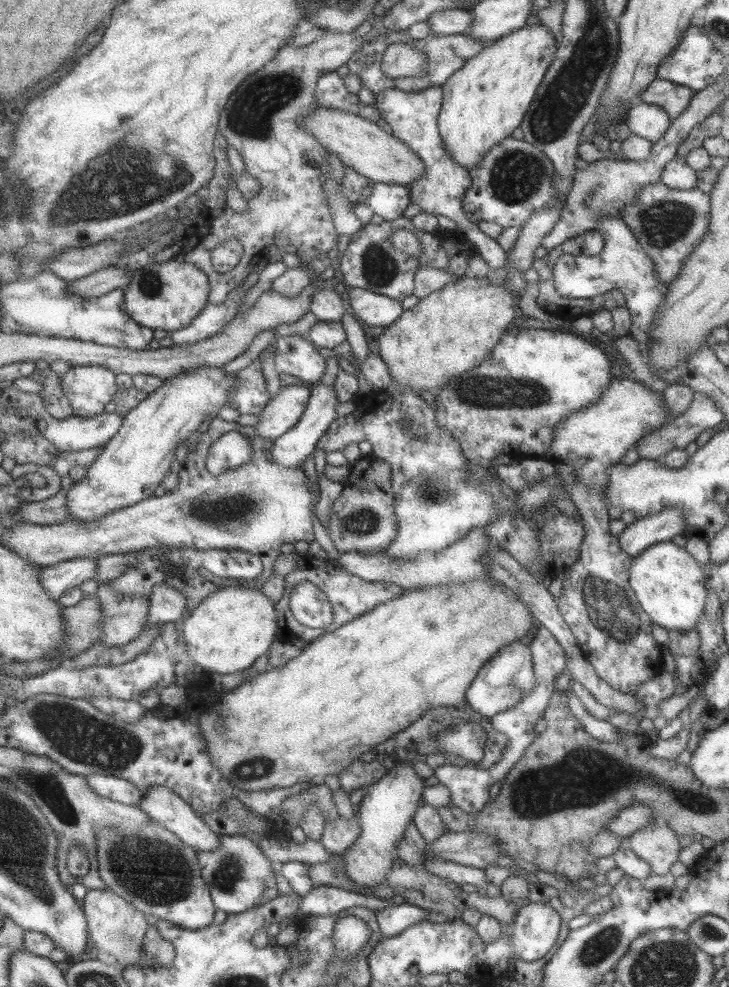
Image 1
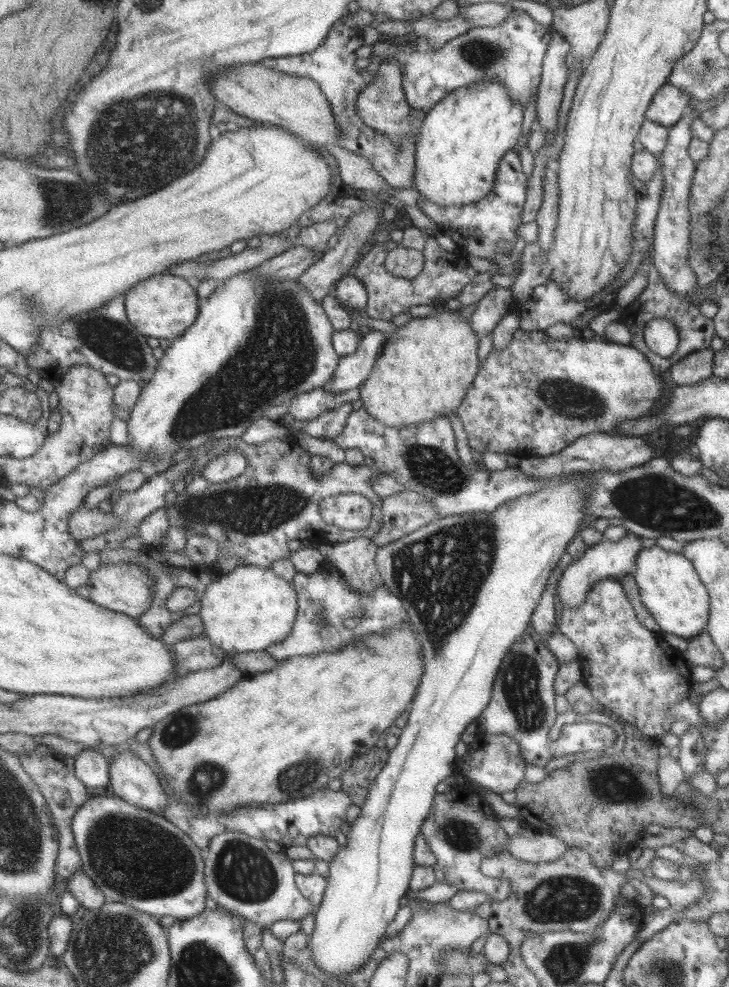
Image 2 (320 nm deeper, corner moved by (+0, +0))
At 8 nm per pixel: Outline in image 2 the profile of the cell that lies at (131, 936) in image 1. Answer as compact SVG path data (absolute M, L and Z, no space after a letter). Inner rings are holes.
M83 869L76 870L67 879L67 890L89 910L99 910L107 902L106 894Z

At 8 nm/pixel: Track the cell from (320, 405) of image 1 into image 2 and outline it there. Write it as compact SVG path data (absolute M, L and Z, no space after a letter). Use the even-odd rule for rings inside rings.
M372 330L359 339L353 354L337 360L338 367L325 388L330 393L340 393L358 386L369 376L375 359L380 356L387 334Z

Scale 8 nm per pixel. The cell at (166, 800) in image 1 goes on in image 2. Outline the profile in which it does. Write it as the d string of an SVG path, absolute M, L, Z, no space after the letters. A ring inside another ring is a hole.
M124 747L121 754L117 754L110 764L112 791L118 797L124 798L135 806L155 812L159 812L167 804L169 793L162 785L160 774L149 766L145 760L139 758L135 752L131 752L131 750Z

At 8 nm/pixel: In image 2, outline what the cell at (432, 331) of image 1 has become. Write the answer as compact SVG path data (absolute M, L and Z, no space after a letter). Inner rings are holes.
M445 310L431 316L412 318L399 325L386 337L380 356L375 359L369 376L358 386L362 407L379 424L391 428L411 426L456 412L478 371L478 339L468 319L447 313Z

